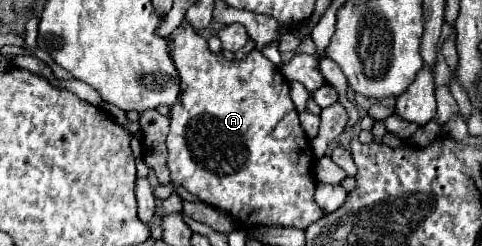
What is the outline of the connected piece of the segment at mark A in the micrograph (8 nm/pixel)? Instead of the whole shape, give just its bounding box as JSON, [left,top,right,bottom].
[168,26,324,230]

